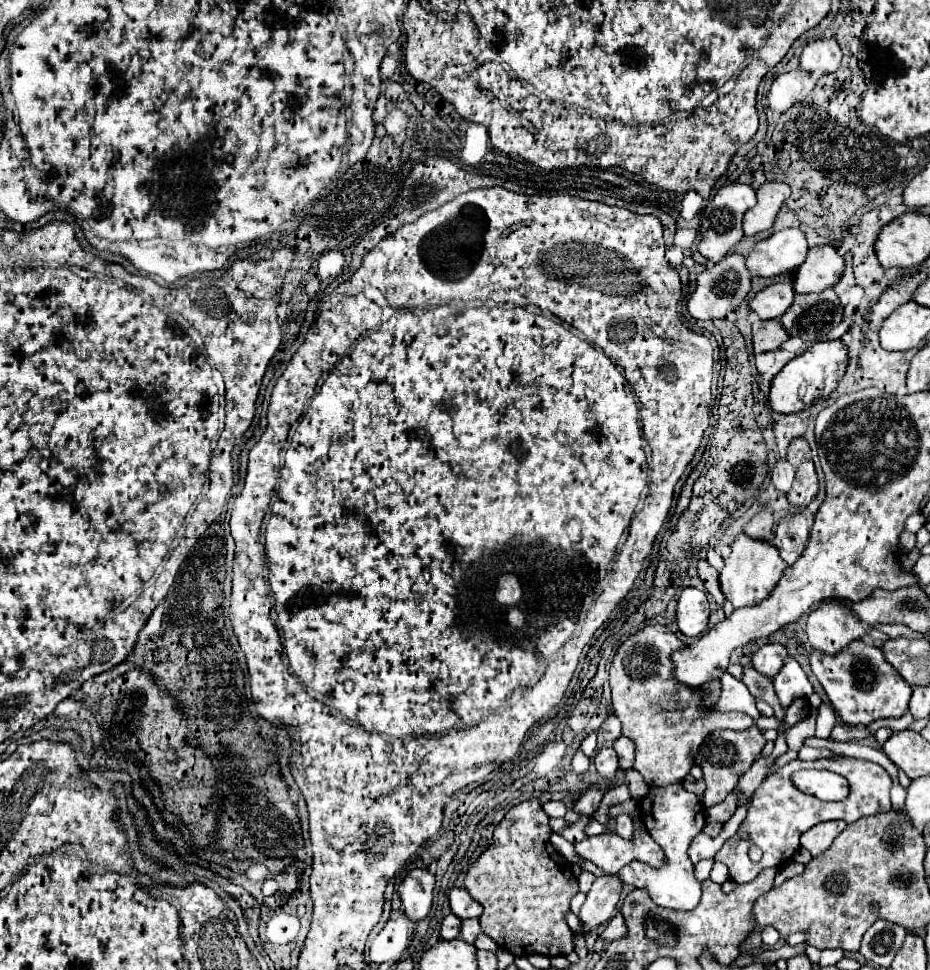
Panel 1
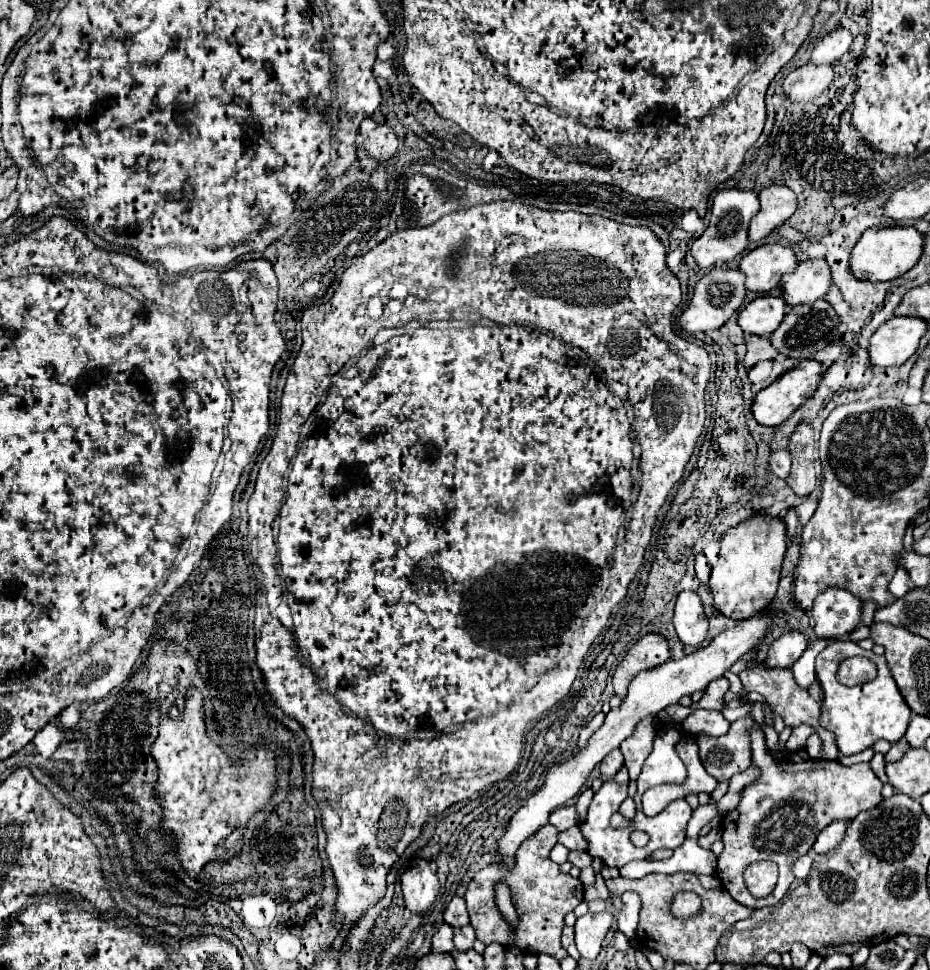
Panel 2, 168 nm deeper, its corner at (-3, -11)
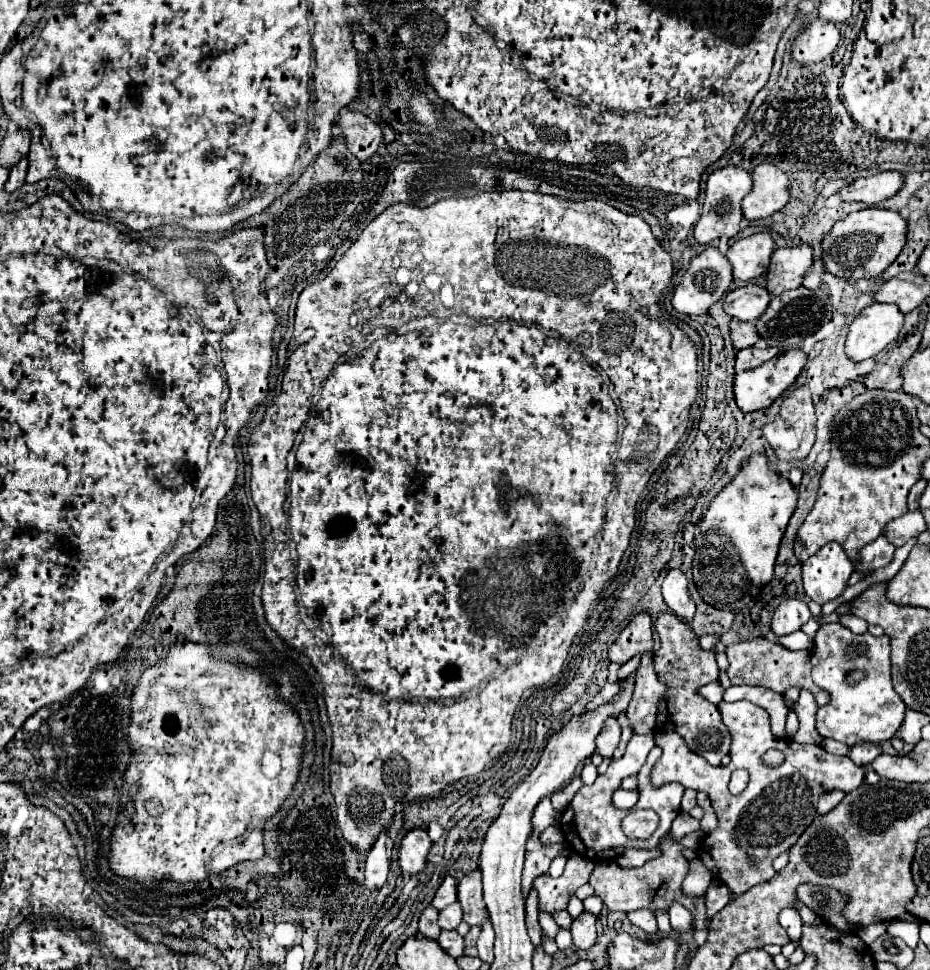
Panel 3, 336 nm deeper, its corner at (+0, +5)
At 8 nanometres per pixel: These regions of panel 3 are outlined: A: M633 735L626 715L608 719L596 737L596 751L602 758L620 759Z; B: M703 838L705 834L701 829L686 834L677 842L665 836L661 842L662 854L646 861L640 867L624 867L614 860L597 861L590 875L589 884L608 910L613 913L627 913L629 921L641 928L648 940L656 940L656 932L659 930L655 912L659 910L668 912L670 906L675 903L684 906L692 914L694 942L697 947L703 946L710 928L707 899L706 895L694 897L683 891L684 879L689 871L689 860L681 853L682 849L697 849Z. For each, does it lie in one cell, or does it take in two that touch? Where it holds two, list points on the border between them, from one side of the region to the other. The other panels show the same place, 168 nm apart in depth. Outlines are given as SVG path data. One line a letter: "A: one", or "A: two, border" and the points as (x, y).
A: two, border (618, 719), (620, 738), (613, 750), (613, 757)
B: two, border (627, 913), (642, 908), (649, 909), (653, 913)

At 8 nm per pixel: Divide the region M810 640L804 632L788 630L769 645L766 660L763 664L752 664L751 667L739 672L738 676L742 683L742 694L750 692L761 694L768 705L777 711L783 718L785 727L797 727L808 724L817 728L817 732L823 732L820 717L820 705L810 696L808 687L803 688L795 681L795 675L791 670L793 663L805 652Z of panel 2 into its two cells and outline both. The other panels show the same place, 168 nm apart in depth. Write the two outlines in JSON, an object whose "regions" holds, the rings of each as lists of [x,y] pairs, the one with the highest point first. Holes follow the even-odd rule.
{"regions":[[[[788,630],[769,645],[764,665],[769,668],[792,668],[805,652],[810,640],[804,632]]],[[[752,664],[751,667],[739,672],[738,676],[742,683],[742,694],[747,695],[750,692],[761,694],[768,705],[783,718],[785,727],[808,724],[817,728],[817,732],[823,732],[819,720],[820,705],[810,696],[808,687],[803,688],[797,684],[791,668],[769,668],[764,664]]]]}

